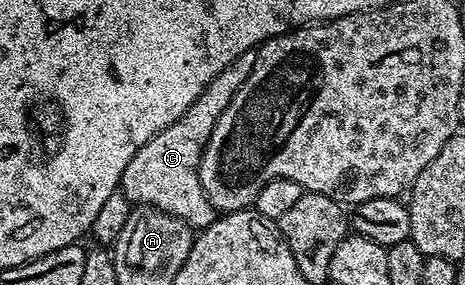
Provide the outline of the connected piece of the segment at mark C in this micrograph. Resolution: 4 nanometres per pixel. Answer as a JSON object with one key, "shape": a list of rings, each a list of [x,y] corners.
{"shape":[[[257,49],[244,51],[244,55],[236,55],[204,91],[200,91],[200,99],[176,119],[164,131],[160,131],[151,141],[144,143],[136,155],[124,167],[124,175],[120,186],[121,193],[135,206],[151,205],[173,217],[179,217],[184,224],[195,231],[207,229],[216,216],[212,203],[208,203],[206,193],[198,178],[200,159],[204,155],[204,147],[224,111],[228,111],[228,103],[244,87],[248,75],[252,75],[252,67],[256,67]]]}

